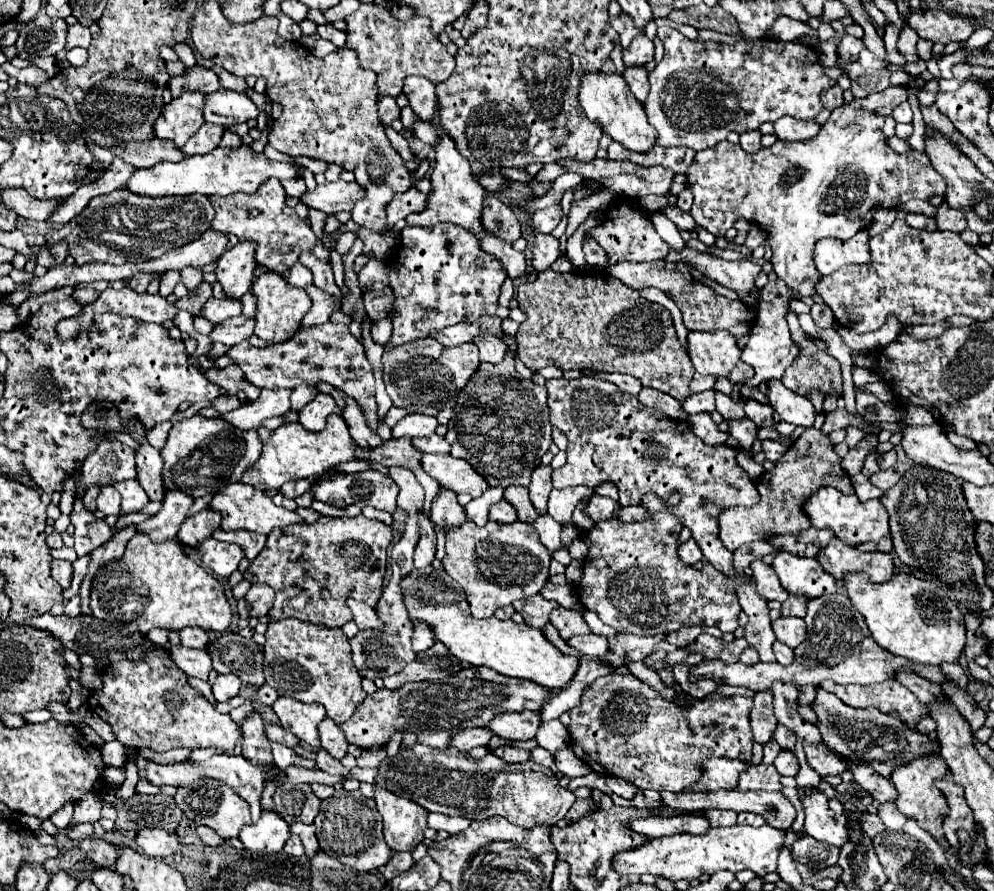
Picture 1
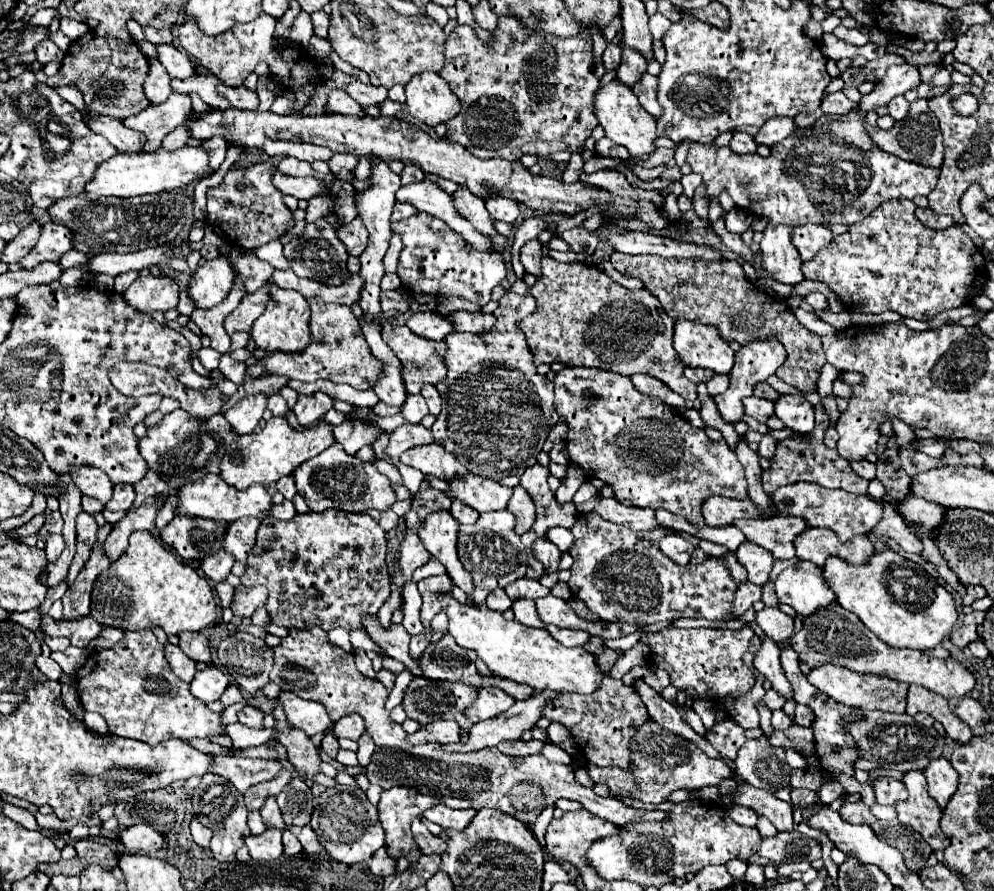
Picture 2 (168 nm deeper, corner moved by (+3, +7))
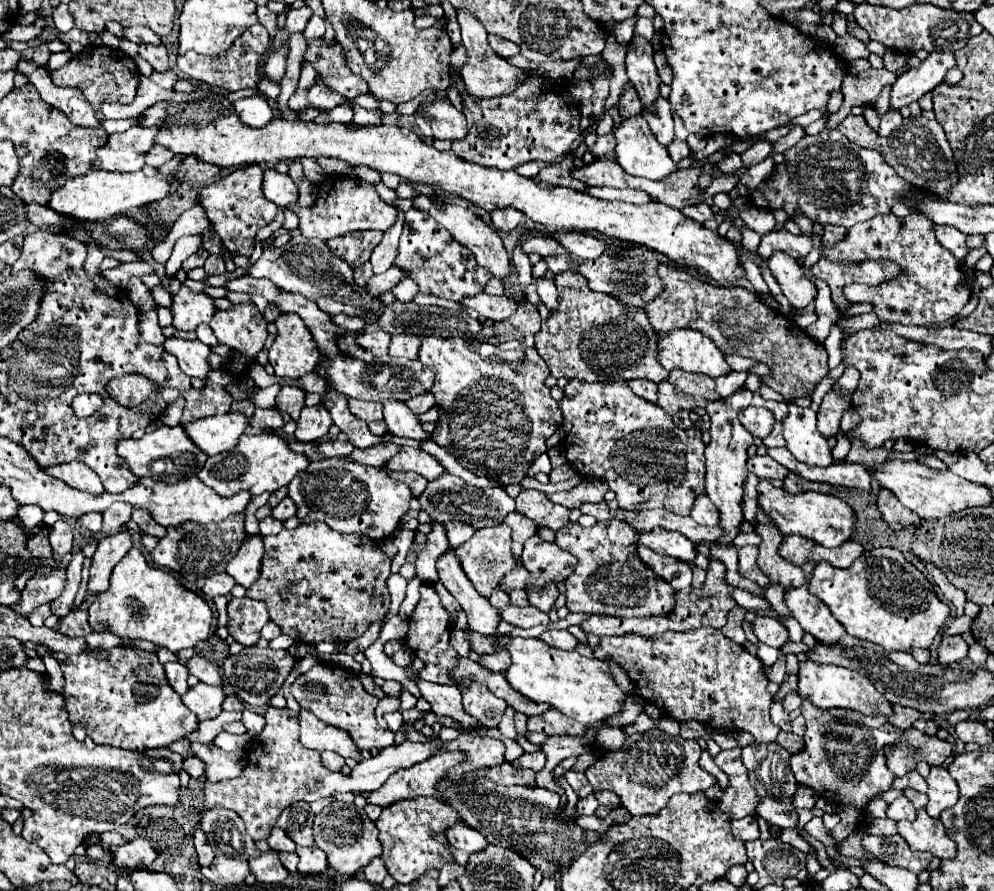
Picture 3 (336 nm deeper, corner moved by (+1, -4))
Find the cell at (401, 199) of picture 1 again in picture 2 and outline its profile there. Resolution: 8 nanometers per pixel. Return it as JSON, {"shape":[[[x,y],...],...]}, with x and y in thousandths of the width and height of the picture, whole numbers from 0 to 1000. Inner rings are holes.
{"shape":[[[427,200],[421,207],[402,209],[402,213],[398,215],[398,224],[410,227],[410,229],[419,231],[423,238],[429,238],[429,240],[435,240],[435,242],[447,247],[457,260],[461,260],[479,281],[493,281],[495,278],[495,274],[489,265],[479,260],[475,256],[475,251],[471,251],[467,245],[463,245],[463,240],[455,231],[453,218],[443,213],[437,202]]]}

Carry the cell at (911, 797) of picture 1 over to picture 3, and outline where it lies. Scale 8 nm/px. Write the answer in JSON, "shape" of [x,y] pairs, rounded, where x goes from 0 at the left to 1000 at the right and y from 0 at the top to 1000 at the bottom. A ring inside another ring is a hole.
{"shape":[[[926,908],[924,917],[918,924],[905,921],[903,935],[920,955],[932,955],[944,964],[960,964],[962,960],[962,948],[952,937],[946,919],[936,917],[932,908]]]}

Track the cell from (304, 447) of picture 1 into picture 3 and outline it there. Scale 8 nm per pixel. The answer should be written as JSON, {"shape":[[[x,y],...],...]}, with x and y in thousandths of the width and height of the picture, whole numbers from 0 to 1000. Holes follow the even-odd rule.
{"shape":[[[280,486],[256,490],[245,488],[243,495],[239,495],[239,499],[231,508],[209,513],[203,526],[197,531],[197,535],[223,558],[231,558],[239,551],[249,551],[254,558],[258,558],[264,553],[276,553],[282,547],[290,544],[300,529],[310,524],[310,520],[312,517],[308,515],[308,511],[296,508],[290,502],[290,495]]]}

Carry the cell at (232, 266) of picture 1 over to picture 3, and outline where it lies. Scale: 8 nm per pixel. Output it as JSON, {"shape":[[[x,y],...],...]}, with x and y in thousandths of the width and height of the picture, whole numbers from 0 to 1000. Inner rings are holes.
{"shape":[[[183,320],[181,329],[175,331],[173,365],[179,371],[197,371],[199,365],[211,363],[215,351],[217,351],[217,345],[213,340],[213,333],[205,329],[193,329],[189,322]]]}

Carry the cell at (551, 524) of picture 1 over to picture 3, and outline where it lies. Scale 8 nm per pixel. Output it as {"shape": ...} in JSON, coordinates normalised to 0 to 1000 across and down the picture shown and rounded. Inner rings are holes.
{"shape":[[[555,654],[555,657],[549,657],[545,663],[533,666],[531,672],[533,672],[533,679],[537,679],[539,684],[543,684],[547,688],[553,688],[559,670],[561,670],[561,661],[559,661],[559,654]]]}

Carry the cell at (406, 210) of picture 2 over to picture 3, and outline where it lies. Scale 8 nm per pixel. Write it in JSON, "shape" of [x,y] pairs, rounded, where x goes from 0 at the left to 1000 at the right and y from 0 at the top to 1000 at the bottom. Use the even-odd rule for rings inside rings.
{"shape":[[[340,196],[326,199],[326,203],[320,210],[316,230],[302,232],[300,228],[296,228],[296,230],[292,230],[292,237],[296,237],[302,246],[300,257],[304,259],[304,264],[318,266],[322,270],[346,264],[350,259],[366,259],[366,257],[390,259],[398,248],[398,235],[382,223],[376,208],[372,208],[364,201],[340,199]]]}

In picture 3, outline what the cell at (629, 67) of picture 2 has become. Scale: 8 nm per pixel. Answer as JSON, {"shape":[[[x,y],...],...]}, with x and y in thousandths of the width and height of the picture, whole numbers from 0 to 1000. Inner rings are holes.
{"shape":[[[630,93],[630,102],[622,116],[622,127],[626,134],[630,131],[638,131],[638,129],[644,129],[646,127],[646,116],[644,116],[644,109],[642,104],[638,102],[638,98],[634,93]]]}

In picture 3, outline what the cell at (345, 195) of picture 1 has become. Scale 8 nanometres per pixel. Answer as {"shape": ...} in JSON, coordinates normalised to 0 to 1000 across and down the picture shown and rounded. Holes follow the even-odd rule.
{"shape":[[[266,190],[266,203],[264,203],[264,217],[268,223],[278,228],[280,232],[288,235],[288,230],[300,226],[300,212],[292,196],[282,196],[276,190]]]}

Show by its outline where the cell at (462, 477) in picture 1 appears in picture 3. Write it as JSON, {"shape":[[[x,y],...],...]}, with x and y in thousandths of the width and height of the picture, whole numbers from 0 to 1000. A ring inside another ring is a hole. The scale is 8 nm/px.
{"shape":[[[404,499],[402,506],[392,517],[388,517],[386,524],[390,524],[392,529],[416,529],[429,535],[431,540],[447,531],[447,524],[435,511],[431,511],[425,504],[410,502],[410,499]]]}

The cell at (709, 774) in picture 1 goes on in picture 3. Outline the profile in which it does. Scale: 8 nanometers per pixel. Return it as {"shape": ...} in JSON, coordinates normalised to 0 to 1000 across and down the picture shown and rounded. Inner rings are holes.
{"shape":[[[664,818],[632,825],[622,845],[608,845],[588,870],[598,888],[618,888],[634,915],[662,912],[678,890],[710,888],[720,874],[704,859],[704,836],[698,829],[676,827]]]}

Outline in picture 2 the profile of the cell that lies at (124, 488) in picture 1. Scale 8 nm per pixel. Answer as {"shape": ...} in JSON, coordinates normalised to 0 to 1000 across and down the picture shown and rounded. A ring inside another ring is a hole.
{"shape":[[[117,543],[115,545],[115,557],[113,561],[109,563],[109,572],[131,572],[133,570],[133,563],[135,563],[135,545],[129,545],[129,543]]]}

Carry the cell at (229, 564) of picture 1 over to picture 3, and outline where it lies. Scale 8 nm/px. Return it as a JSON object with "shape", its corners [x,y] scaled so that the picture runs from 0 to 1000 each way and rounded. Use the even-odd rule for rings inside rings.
{"shape":[[[217,643],[217,645],[213,645],[213,648],[209,648],[205,652],[203,666],[213,672],[213,670],[219,670],[219,668],[229,668],[235,657],[237,654],[235,654],[235,650],[229,643]]]}

